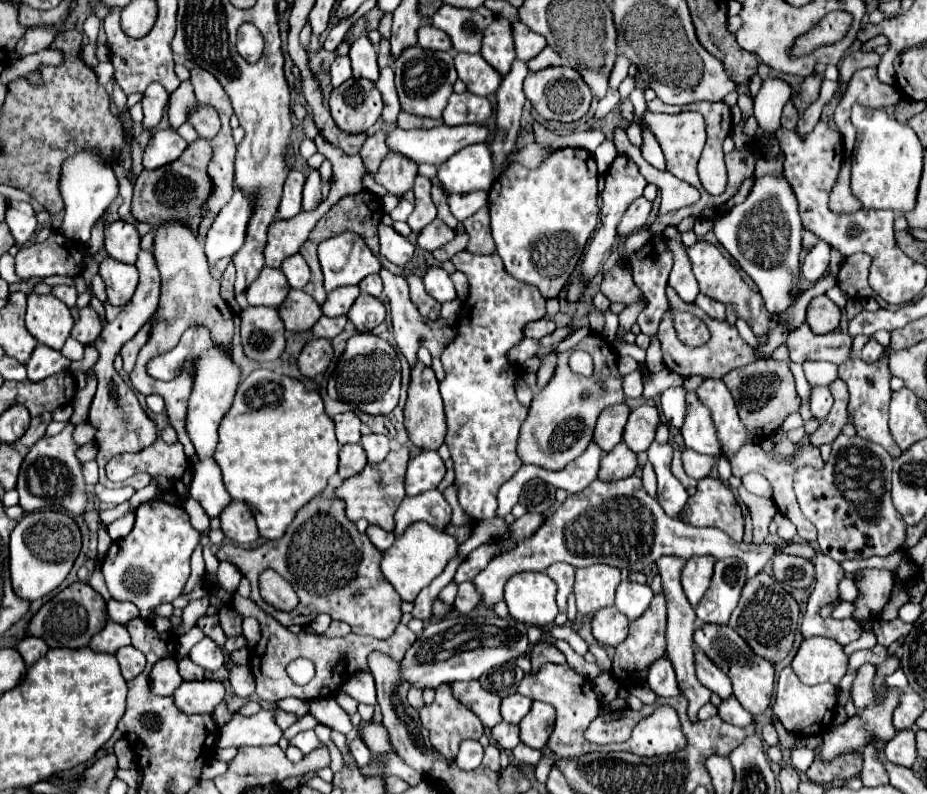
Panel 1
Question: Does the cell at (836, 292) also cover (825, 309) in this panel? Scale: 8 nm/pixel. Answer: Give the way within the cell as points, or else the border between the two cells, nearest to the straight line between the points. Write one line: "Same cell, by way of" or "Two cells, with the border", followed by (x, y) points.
Two cells, with the border (826, 294), (826, 296), (829, 297), (829, 299), (831, 299), (831, 301), (833, 301), (835, 305), (838, 305), (841, 310)

